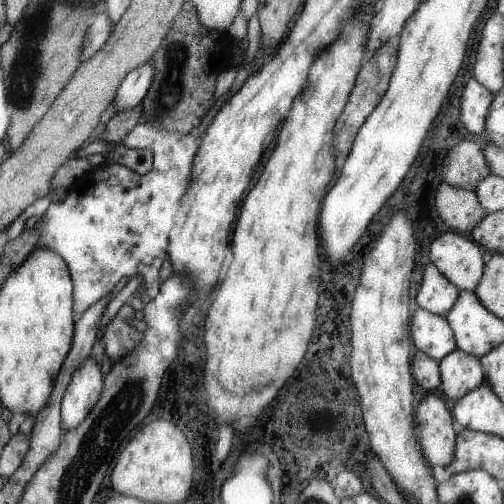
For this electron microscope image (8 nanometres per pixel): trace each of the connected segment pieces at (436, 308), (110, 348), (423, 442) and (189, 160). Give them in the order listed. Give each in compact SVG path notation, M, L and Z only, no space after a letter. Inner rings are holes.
M430 262L424 272L424 280L416 298L416 305L430 311L431 314L446 317L461 293L459 288Z
M130 302L124 303L120 307L120 312L105 326L103 332L103 341L105 344L105 352L112 362L124 358L128 352L132 352L144 338L144 334L126 323L128 318L132 318L132 307Z
M428 394L416 408L419 448L432 468L432 474L437 468L446 469L455 460L457 439L452 428L454 420L446 404L434 394Z
M150 122L138 123L126 134L126 138L122 138L122 145L126 148L151 148L154 161L150 172L140 175L118 163L109 162L107 166L93 168L71 184L64 200L50 203L46 213L36 222L36 230L40 232L37 247L54 250L67 263L74 282L74 312L79 316L110 293L124 276L143 276L152 295L161 288L160 268L168 260L171 231L176 225L180 202L183 201L184 194L187 194L192 166L202 143L202 137L196 137L180 134L178 130L156 128Z

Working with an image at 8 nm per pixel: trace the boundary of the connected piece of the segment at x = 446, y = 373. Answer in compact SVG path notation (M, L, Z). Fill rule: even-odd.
M458 348L443 360L440 360L440 371L443 372L443 390L440 393L452 402L460 401L465 395L468 395L472 390L486 382L482 359L474 355L465 354Z

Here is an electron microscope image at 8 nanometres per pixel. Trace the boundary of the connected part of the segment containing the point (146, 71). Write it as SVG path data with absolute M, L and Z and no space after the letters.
M151 60L127 74L126 80L123 81L116 92L115 101L112 102L114 114L118 114L122 110L132 110L132 108L141 104L144 97L147 96L148 90L151 89L154 74L154 64Z

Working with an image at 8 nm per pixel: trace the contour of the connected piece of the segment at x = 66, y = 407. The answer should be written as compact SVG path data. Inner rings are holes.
M94 358L82 362L82 366L74 372L72 380L64 393L62 402L63 432L78 428L84 418L95 408L102 390L102 370Z

